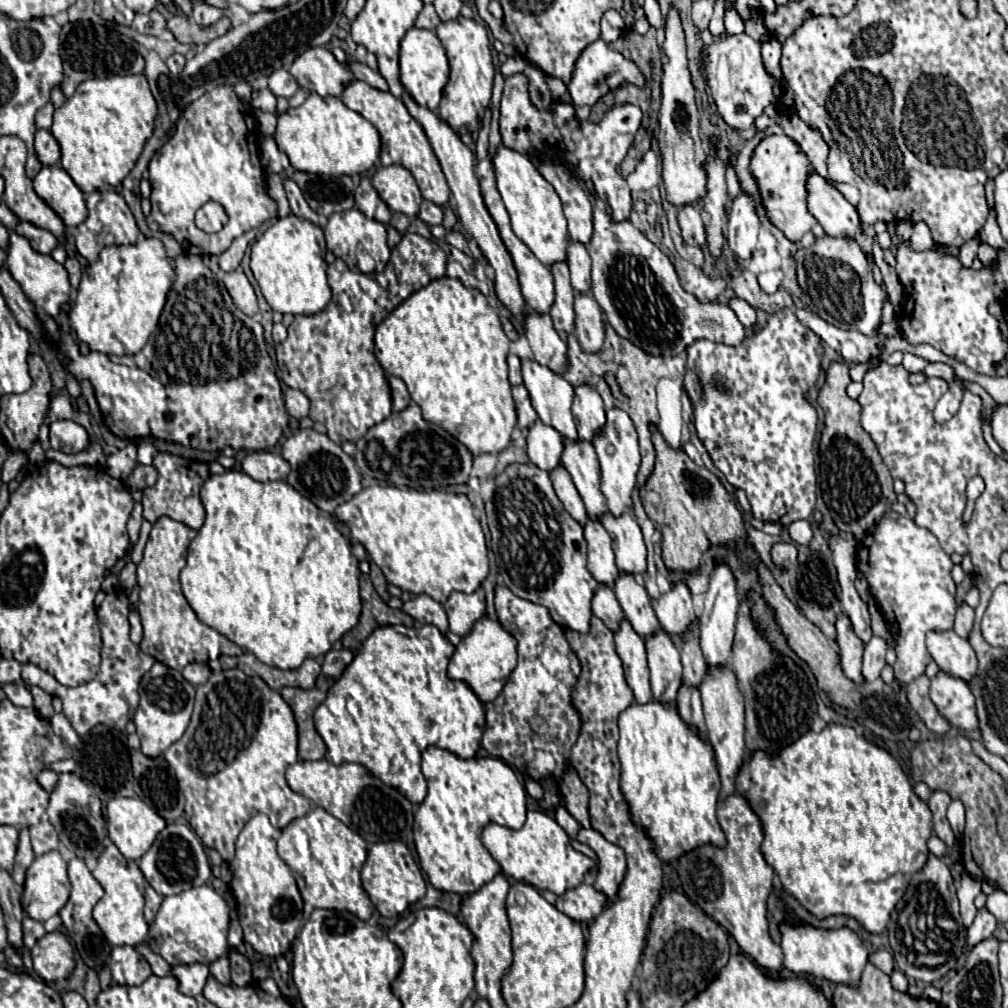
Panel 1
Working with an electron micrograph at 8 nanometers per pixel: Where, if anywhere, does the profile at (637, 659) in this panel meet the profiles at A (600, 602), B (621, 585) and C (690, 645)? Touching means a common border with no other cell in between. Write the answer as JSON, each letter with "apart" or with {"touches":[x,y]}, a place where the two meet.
{"A":{"touches":[619,626]},"B":{"touches":[634,629]},"C":"apart"}

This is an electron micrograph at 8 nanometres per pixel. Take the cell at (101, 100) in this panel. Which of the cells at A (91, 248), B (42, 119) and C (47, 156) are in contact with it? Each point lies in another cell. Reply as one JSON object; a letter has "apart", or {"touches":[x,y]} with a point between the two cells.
{"A":{"touches":[101,189]},"B":{"touches":[51,119]},"C":{"touches":[58,145]}}

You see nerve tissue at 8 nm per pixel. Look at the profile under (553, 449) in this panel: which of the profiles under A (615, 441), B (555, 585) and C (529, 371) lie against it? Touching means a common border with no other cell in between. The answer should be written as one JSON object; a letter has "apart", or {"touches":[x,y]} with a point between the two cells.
{"A":"apart","B":{"touches":[539,467]},"C":{"touches":[552,427]}}

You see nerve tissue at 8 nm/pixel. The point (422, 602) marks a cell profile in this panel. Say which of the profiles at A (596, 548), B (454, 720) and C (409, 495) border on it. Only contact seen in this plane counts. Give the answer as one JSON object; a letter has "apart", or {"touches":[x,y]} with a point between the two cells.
{"A":"apart","B":{"touches":[437,628]},"C":{"touches":[430,597]}}

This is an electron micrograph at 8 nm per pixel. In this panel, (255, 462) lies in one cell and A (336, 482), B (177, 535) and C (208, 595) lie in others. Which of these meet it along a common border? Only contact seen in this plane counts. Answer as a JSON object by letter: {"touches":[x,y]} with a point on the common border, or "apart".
{"A":{"touches":[286,461]},"B":"apart","C":{"touches":[256,479]}}

